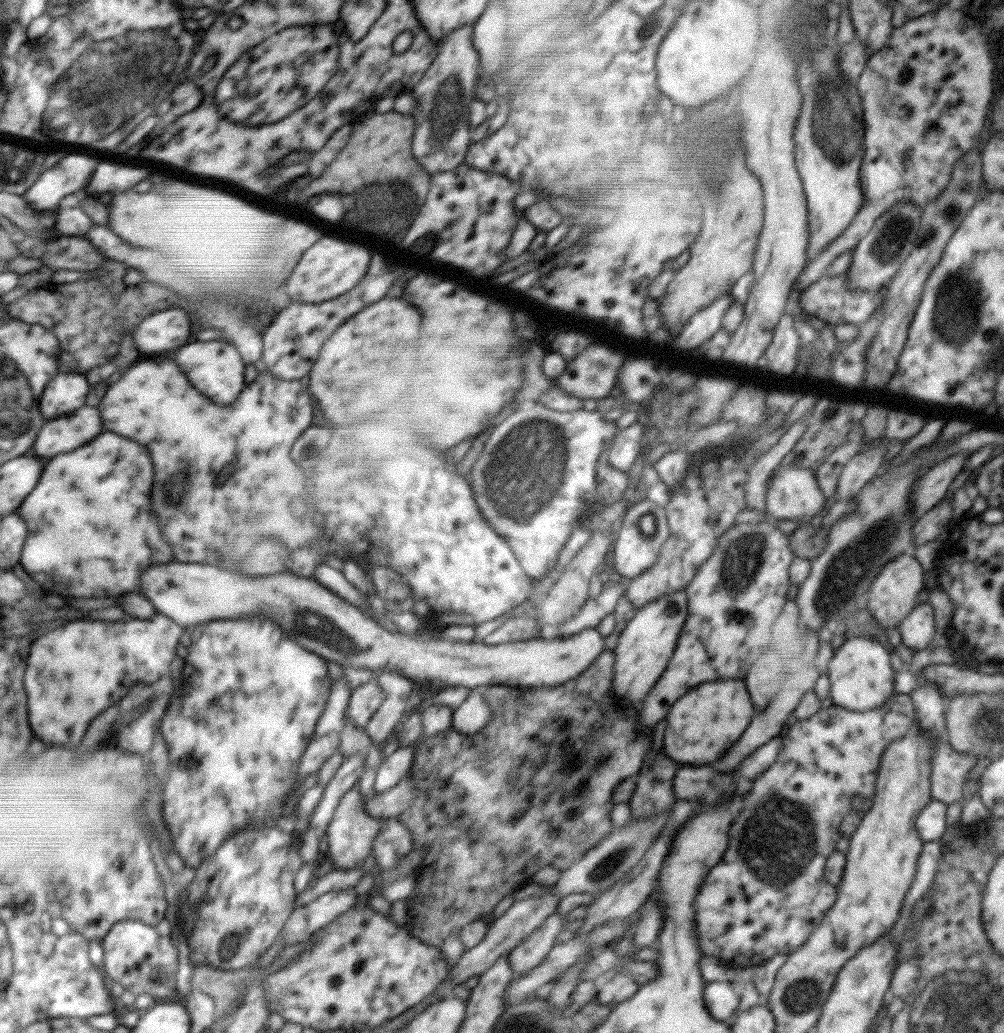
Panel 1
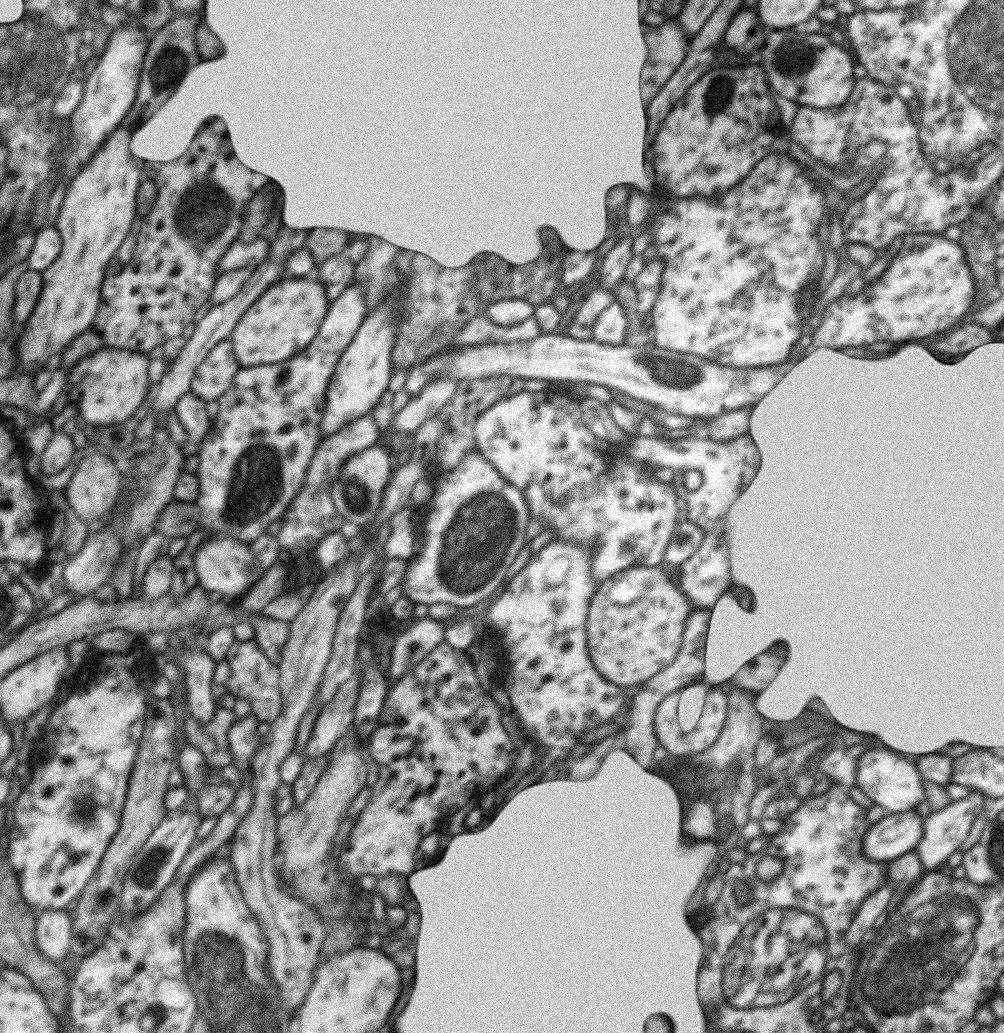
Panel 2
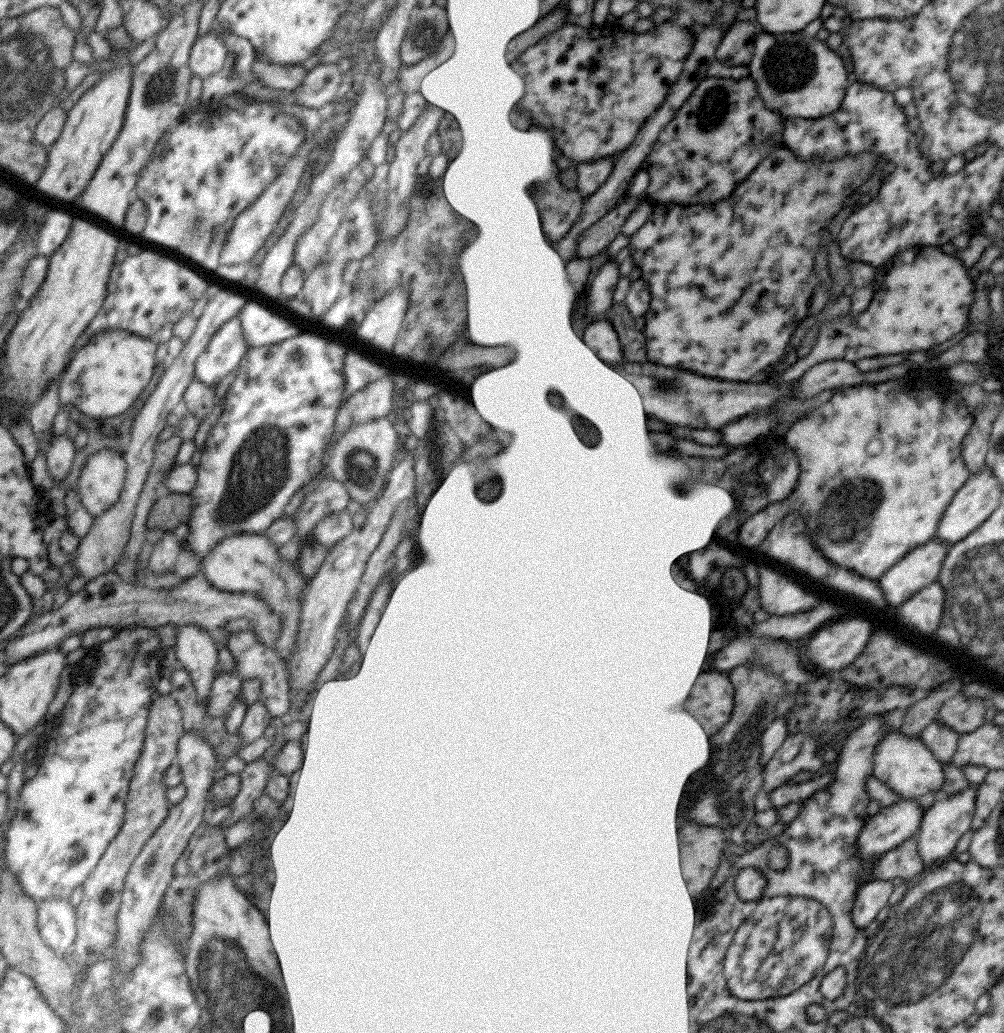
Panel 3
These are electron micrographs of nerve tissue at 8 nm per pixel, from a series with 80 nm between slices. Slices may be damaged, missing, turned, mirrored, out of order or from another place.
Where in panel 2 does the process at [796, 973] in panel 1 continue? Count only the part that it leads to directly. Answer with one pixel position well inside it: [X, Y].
[96, 215]

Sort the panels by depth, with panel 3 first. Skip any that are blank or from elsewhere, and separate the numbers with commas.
3, 2, 1

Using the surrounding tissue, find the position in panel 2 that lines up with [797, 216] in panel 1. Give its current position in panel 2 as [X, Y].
[245, 871]

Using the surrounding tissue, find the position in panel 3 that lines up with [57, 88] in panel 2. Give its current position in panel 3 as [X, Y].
[47, 107]

